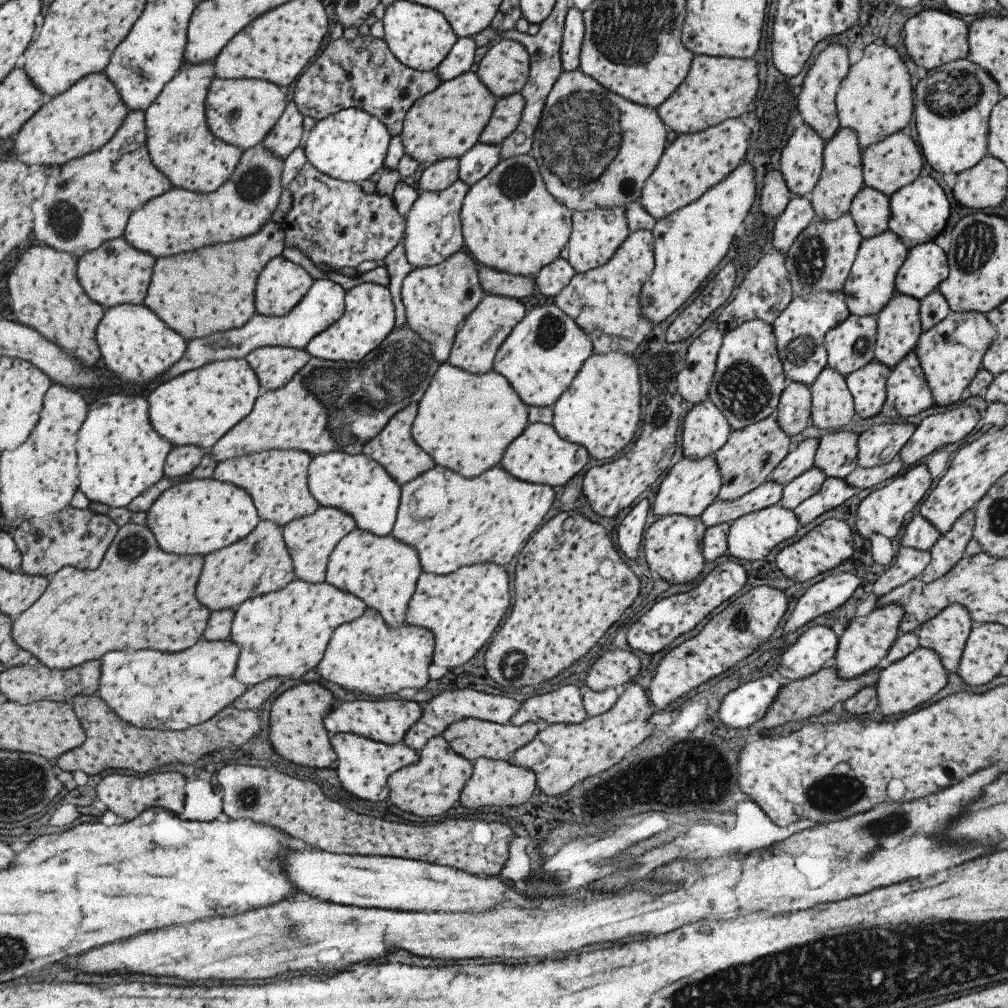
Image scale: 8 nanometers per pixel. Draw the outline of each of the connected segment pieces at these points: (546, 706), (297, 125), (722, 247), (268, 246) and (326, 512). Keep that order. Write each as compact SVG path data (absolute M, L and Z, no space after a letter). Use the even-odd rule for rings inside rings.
M565 685L558 690L529 698L521 703L519 711L512 716L510 723L520 726L526 723L551 725L584 722L588 716L582 693L583 690L576 685Z
M290 101L284 112L261 142L273 155L286 159L304 140L303 114L297 104Z
M743 160L724 180L709 188L699 199L656 221L651 230L654 237L655 267L640 293L641 313L654 325L666 320L680 306L684 306L692 298L692 294L704 284L704 280L718 268L718 264L728 254L734 236L738 236L736 232L742 230L744 218L755 200L754 165Z
M270 220L256 234L248 238L238 239L230 244L206 246L196 252L184 252L184 254L160 258L156 260L156 266L153 266L154 274L151 276L143 304L188 341L220 332L220 330L224 332L230 328L242 328L256 312L255 290L258 274L262 272L262 268L268 264L269 260L282 255L285 244L282 225Z
M319 506L311 515L291 520L283 526L283 537L293 560L295 576L309 583L323 583L329 556L335 546L356 529L352 516L336 507Z

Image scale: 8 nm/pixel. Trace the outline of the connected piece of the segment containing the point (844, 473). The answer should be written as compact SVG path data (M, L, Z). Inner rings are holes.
M832 432L819 439L814 464L826 476L844 479L857 467L859 434Z

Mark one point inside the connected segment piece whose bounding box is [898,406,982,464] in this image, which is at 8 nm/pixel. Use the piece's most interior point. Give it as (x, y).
(948, 426)

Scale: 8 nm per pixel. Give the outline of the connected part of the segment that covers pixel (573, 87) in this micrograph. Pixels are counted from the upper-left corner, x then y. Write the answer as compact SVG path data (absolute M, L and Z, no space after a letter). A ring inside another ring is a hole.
M580 69L563 71L547 96L530 154L538 163L548 192L571 211L614 208L638 202L644 183L667 147L668 128L658 111L609 91Z

